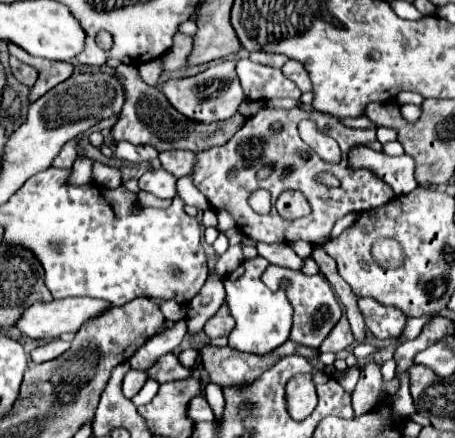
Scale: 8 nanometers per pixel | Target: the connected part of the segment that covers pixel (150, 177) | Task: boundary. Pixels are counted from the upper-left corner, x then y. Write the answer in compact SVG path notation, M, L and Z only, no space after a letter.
M148 170L138 180L140 190L150 192L158 198L174 198L176 196L176 178L166 170Z

